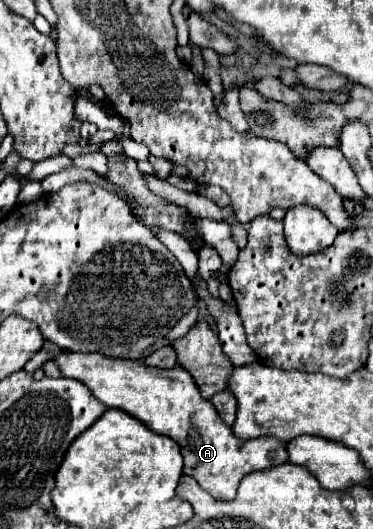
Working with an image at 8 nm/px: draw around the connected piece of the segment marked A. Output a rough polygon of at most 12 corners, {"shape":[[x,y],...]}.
{"shape":[[62,352],[62,376],[180,444],[216,500],[288,462],[240,440],[176,366]]}

